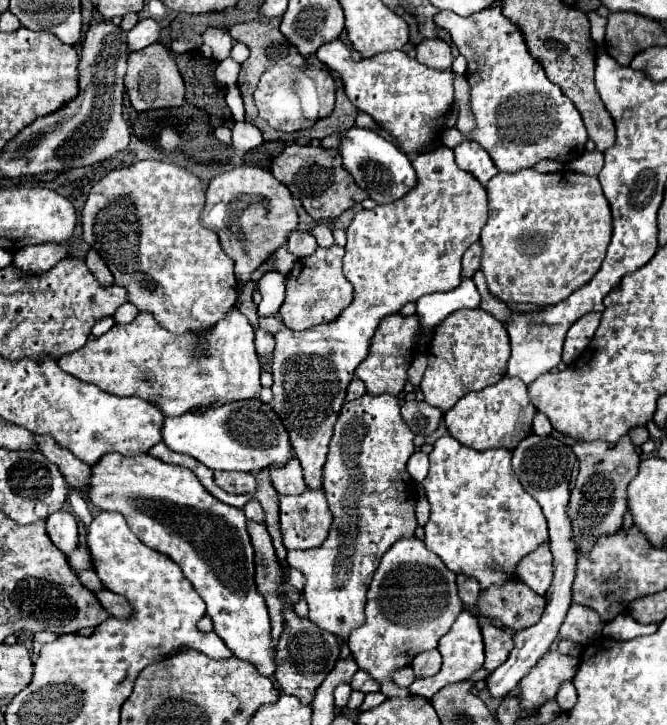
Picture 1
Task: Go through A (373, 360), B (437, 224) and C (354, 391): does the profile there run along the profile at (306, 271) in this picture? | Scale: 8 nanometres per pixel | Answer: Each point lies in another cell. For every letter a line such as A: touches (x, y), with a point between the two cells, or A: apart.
A: apart
B: touches (341, 309)
C: apart

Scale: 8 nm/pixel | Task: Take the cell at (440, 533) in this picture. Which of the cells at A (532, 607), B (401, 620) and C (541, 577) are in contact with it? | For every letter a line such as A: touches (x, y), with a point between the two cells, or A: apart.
A: touches (498, 584)
B: touches (438, 557)
C: touches (527, 555)

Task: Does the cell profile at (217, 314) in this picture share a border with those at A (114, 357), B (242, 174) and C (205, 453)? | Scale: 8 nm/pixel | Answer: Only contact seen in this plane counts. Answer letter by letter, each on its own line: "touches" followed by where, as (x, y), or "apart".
A: touches (186, 332)
B: touches (218, 237)
C: apart

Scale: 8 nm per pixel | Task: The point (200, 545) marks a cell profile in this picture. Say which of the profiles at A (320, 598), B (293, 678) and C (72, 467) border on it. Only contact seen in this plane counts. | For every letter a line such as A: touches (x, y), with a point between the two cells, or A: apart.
A: apart
B: touches (275, 661)
C: touches (86, 481)

